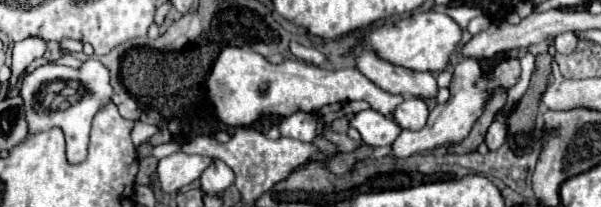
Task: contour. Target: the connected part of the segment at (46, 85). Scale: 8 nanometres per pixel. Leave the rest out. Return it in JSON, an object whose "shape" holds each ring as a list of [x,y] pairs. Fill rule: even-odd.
{"shape":[[[88,59],[82,63],[80,69],[74,67],[62,67],[62,65],[44,65],[36,71],[28,73],[22,81],[20,95],[24,99],[26,107],[26,121],[30,135],[40,133],[42,129],[60,127],[66,135],[66,155],[70,163],[80,163],[86,159],[88,153],[88,137],[90,137],[90,125],[96,111],[102,107],[102,103],[110,101],[114,95],[114,89],[110,85],[110,71],[96,59]],[[62,101],[72,101],[70,107],[60,109]]]}

